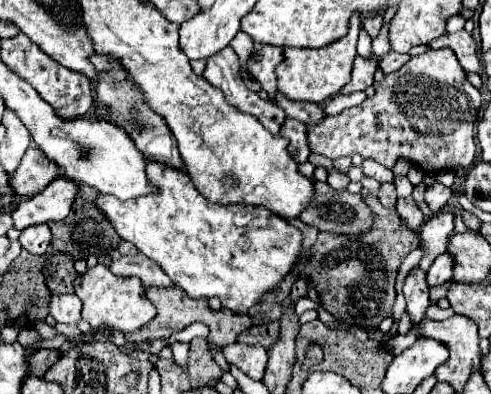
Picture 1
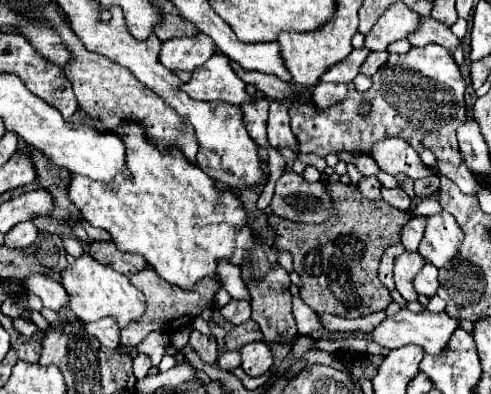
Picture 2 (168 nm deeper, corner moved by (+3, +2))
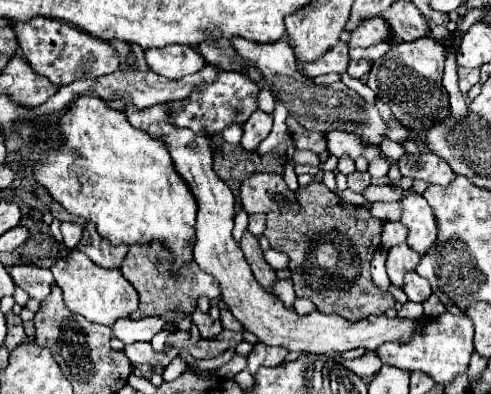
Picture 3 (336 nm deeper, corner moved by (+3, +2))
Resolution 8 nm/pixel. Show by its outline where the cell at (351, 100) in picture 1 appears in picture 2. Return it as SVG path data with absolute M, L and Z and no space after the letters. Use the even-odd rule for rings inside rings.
M320 81L314 87L314 101L322 107L328 107L336 101L342 101L346 97L346 91L348 91L348 87L342 83L322 83Z

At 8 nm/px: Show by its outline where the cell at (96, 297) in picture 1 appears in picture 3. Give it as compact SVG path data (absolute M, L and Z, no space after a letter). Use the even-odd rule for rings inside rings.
M76 249L70 253L68 259L58 259L56 265L52 267L52 273L54 273L56 285L64 291L66 307L72 313L86 317L88 321L112 327L116 319L128 317L132 311L138 309L138 293L124 279L120 269L98 267L90 261L90 257L86 257L84 253L76 251Z

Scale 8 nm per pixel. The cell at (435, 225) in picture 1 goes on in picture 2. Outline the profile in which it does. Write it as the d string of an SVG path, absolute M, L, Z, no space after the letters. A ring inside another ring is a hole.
M412 217L400 231L400 243L408 249L408 251L416 251L418 243L422 239L422 229L424 229L426 219L424 217Z

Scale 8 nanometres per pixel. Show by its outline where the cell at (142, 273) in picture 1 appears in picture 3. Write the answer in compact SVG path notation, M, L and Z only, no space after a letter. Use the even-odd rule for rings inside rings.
M88 223L88 227L82 233L80 243L76 245L78 251L86 253L96 265L100 267L110 267L110 269L118 269L128 253L126 245L110 245L110 241L106 241L104 237L98 235L98 231L94 229L92 223Z

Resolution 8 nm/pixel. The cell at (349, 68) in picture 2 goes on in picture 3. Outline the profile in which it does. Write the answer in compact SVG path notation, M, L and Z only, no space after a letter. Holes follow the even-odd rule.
M338 43L334 49L330 49L324 57L320 57L316 63L308 63L304 67L304 73L308 77L318 77L318 75L326 75L326 73L346 73L348 63L350 63L350 55L348 55L350 47L348 43Z

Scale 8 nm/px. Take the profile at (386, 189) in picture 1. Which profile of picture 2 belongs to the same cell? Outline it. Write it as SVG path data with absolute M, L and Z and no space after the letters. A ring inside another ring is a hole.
M370 175L370 177L362 177L360 181L358 181L358 191L366 197L366 199L372 199L372 201L376 201L376 199L382 199L382 195L380 195L380 183L378 183L378 179L376 179L376 175Z

